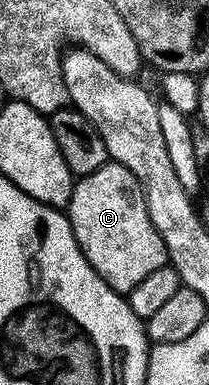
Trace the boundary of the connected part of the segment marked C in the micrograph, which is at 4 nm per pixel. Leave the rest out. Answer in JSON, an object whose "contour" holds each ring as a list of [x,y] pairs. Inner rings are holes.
{"contour":[[[108,160],[96,172],[81,175],[75,181],[68,217],[88,264],[123,296],[150,272],[167,265],[166,245],[152,224],[152,216],[148,216],[142,186],[128,168],[116,161]]]}

